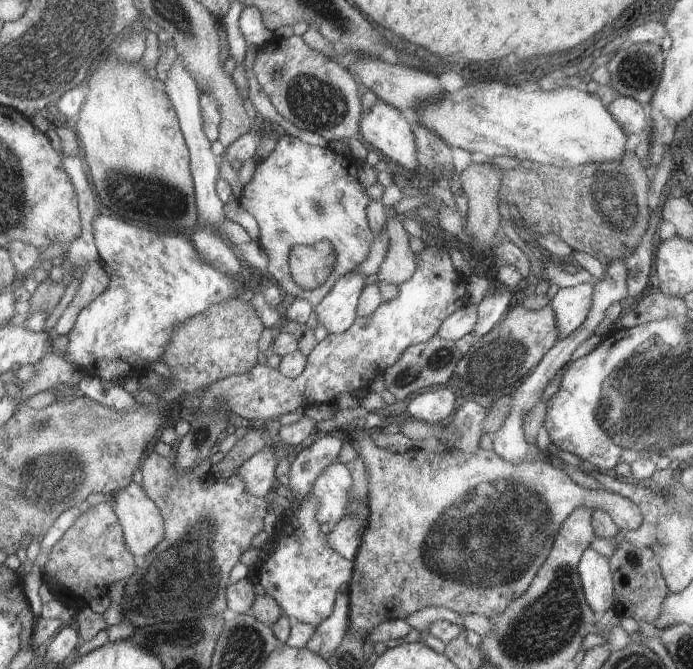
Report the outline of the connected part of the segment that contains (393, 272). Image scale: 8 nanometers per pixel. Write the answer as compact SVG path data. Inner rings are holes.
M407 214L393 216L387 224L387 234L389 234L389 252L375 276L375 280L393 284L393 286L403 286L409 282L415 272L417 272L417 256L413 254L409 246L409 234L403 226L403 220L407 220Z

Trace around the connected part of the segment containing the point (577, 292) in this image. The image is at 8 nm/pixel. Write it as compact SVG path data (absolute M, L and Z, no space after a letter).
M577 284L573 288L559 288L557 294L551 298L549 306L555 312L557 332L561 340L573 334L589 318L593 294L595 288L591 284Z

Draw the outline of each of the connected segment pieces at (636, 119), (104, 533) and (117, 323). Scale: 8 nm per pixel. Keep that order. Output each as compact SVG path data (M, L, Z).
M619 96L609 104L609 112L625 128L627 134L641 134L651 124L647 106L643 106L641 102L635 102L633 98Z
M99 504L91 506L87 512L81 512L75 524L53 546L45 566L45 582L59 600L75 606L77 610L85 610L91 598L107 596L109 584L133 578L137 568L139 560L125 542L125 528L121 526L117 510L109 504Z
M103 214L95 220L95 238L101 260L111 274L111 286L105 294L101 294L101 298L97 298L79 314L79 320L69 334L69 348L63 356L85 370L87 376L103 382L121 384L123 378L147 376L147 366L151 362L163 362L167 344L173 340L177 326L189 322L193 316L203 314L211 306L237 300L245 292L243 284L247 282L219 272L205 260L205 256L201 256L193 240L185 240L181 234L153 234L153 230L145 230L141 224Z

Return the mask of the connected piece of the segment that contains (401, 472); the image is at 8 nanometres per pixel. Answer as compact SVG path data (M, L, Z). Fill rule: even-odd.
M355 428L353 440L359 444L359 456L365 458L371 474L371 520L361 538L363 546L355 558L355 576L349 584L351 630L353 636L359 636L361 640L367 640L375 626L395 618L407 620L429 606L453 608L463 616L491 616L505 612L513 600L527 590L529 582L539 572L539 566L545 564L561 524L581 506L607 512L619 532L637 530L643 524L639 506L629 498L601 488L583 488L571 482L561 466L553 468L539 458L515 464L495 450L483 448L477 448L477 452L471 454L447 448L437 454L417 448L405 454L395 454L377 446L373 430L365 428ZM463 592L471 592L471 598L463 600Z

